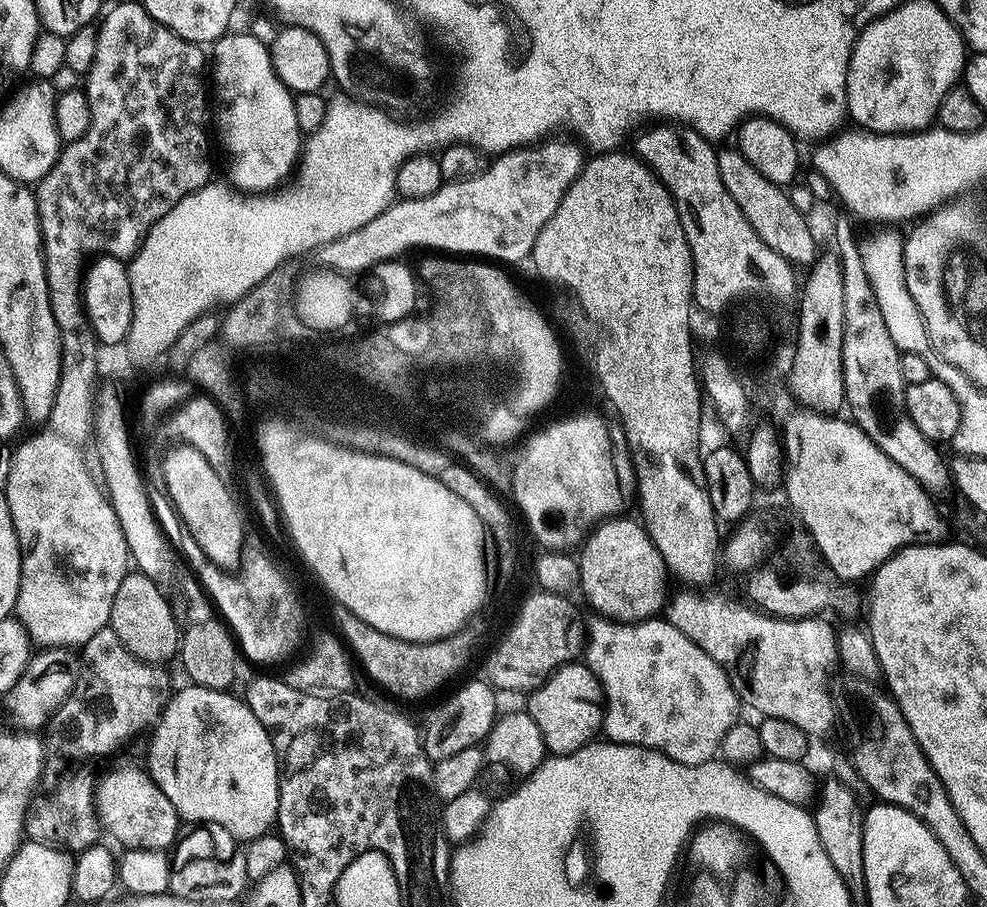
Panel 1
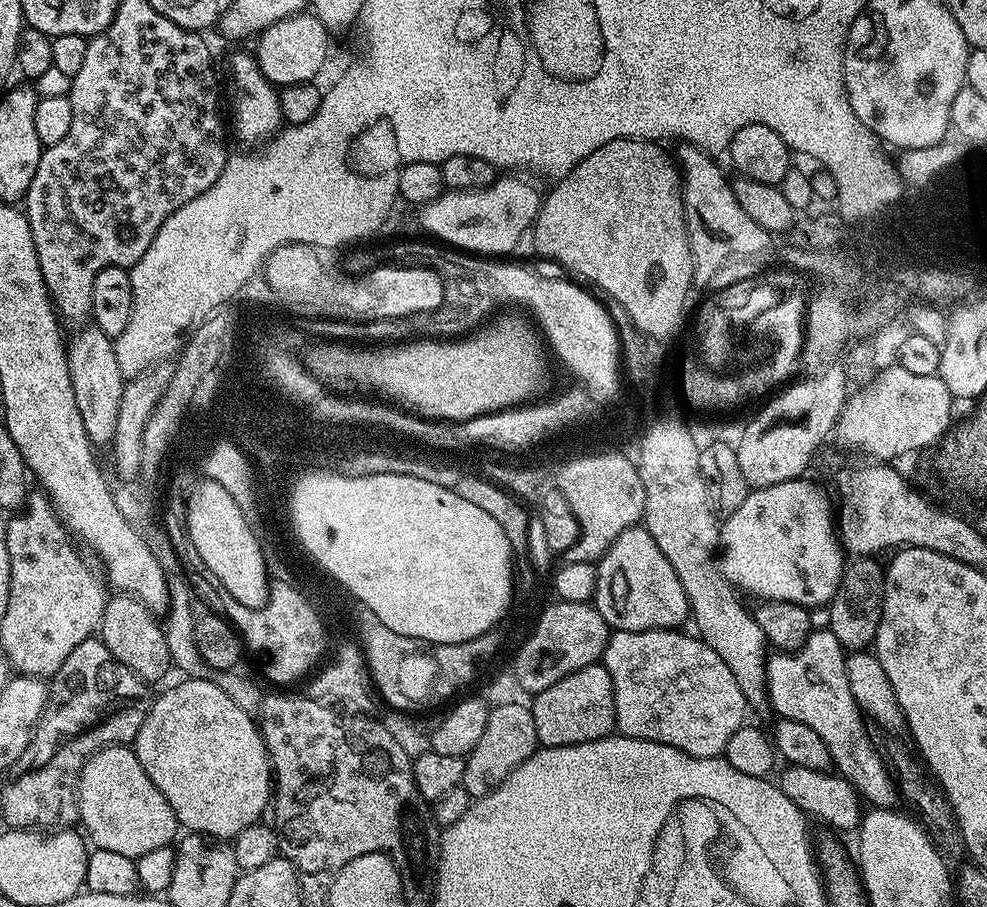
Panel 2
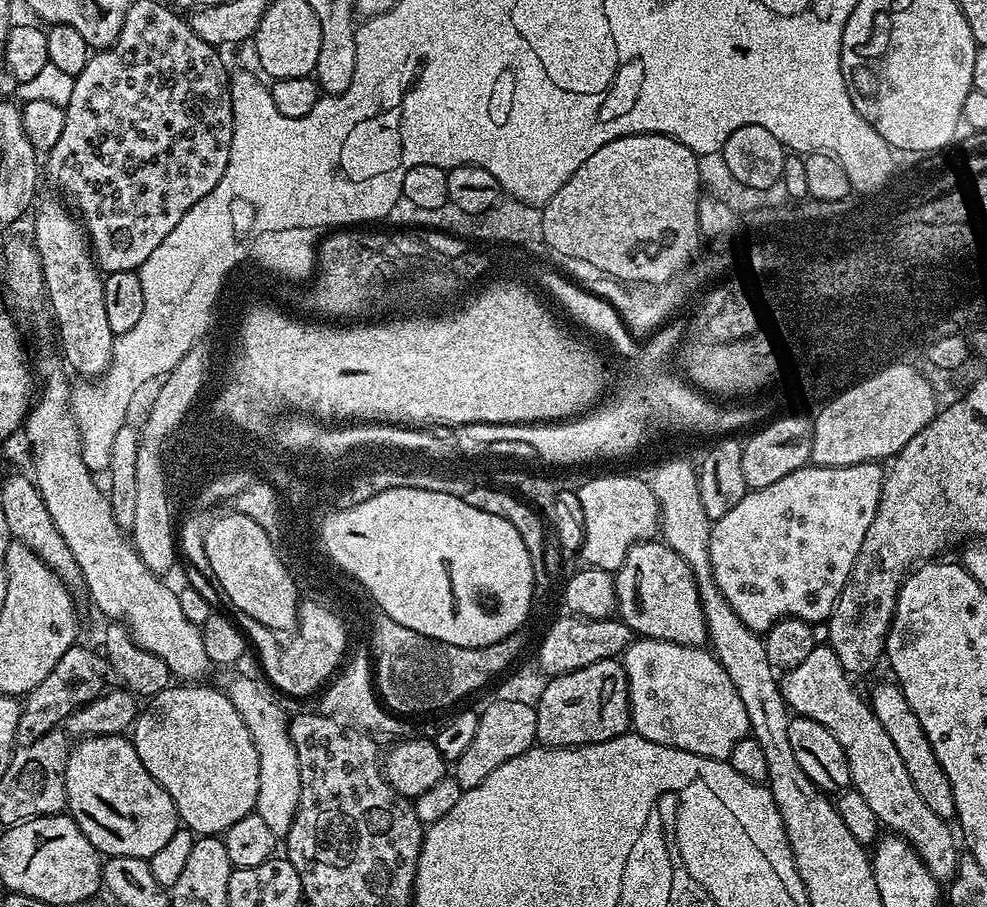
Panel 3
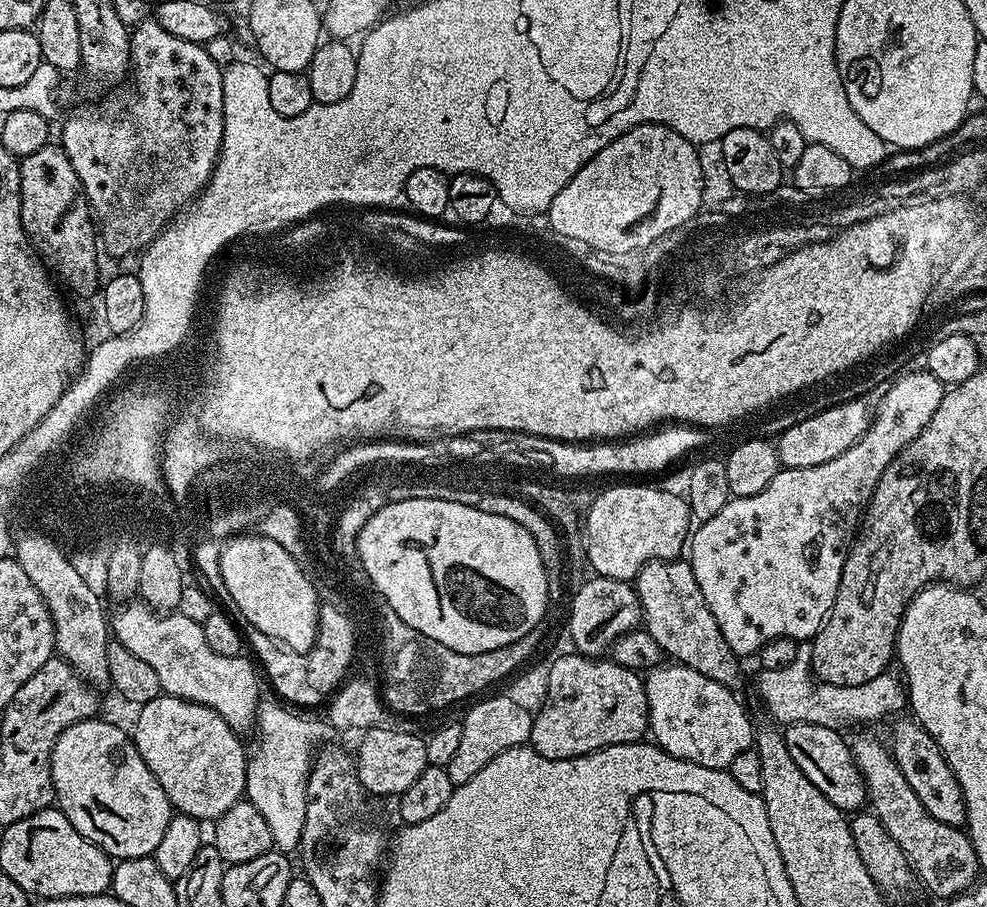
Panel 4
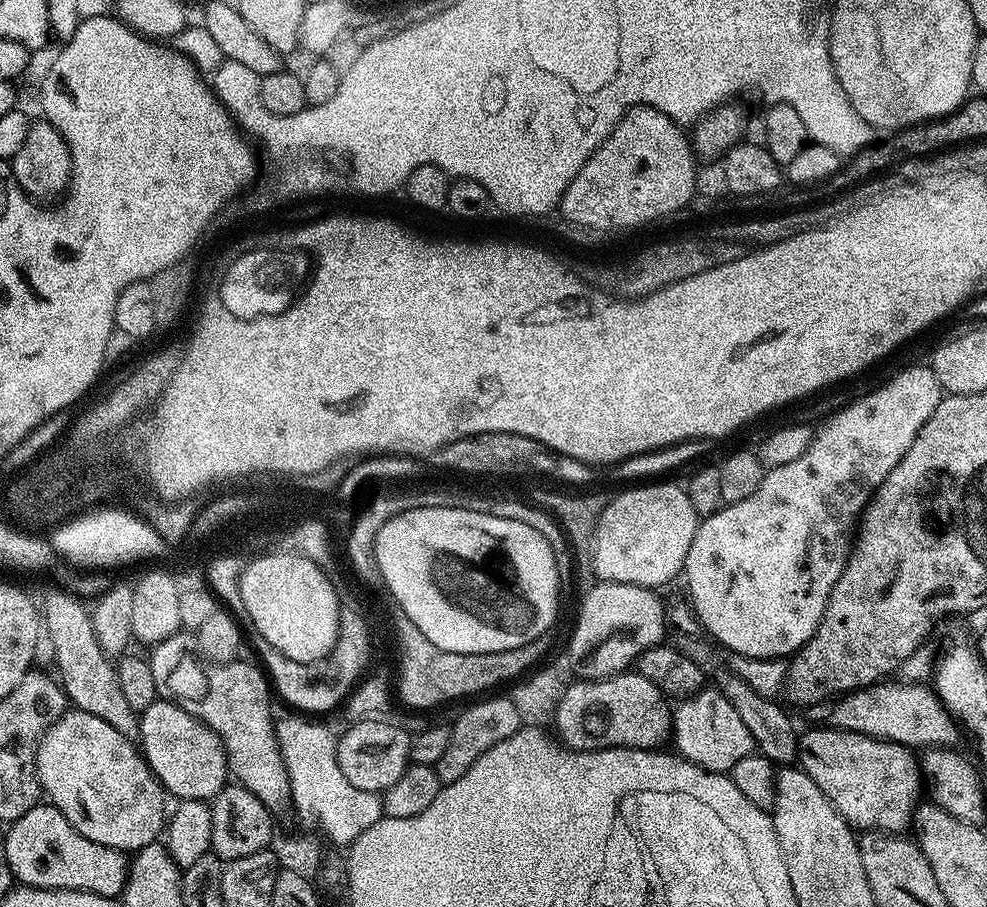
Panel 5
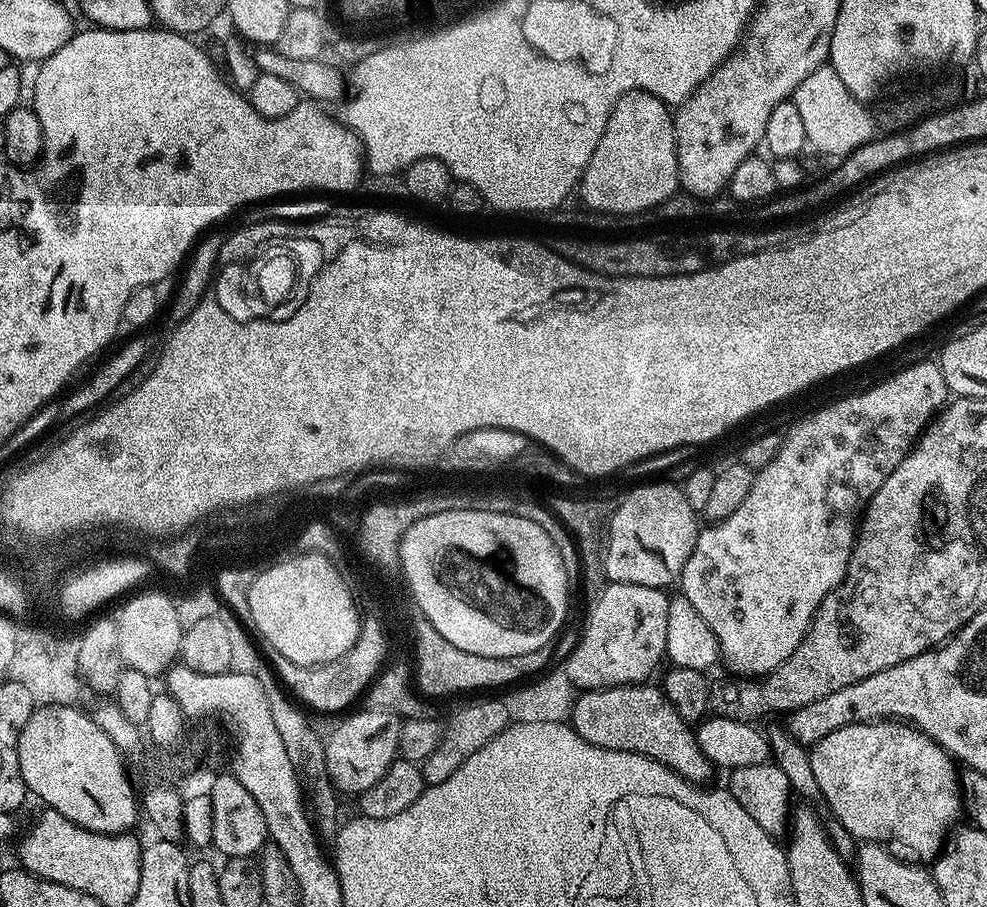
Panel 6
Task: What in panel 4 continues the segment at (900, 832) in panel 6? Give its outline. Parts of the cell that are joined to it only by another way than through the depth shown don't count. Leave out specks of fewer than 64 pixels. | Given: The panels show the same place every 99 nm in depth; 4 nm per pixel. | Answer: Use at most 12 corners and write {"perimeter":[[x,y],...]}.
{"perimeter":[[789,724],[786,750],[845,814],[866,804],[847,739]]}

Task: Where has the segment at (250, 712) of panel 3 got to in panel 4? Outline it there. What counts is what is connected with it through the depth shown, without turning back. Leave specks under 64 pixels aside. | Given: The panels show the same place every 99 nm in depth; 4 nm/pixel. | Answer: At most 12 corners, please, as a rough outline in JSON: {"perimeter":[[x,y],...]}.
{"perimeter":[[279,699],[256,707],[244,796],[292,854],[308,772],[333,735]]}

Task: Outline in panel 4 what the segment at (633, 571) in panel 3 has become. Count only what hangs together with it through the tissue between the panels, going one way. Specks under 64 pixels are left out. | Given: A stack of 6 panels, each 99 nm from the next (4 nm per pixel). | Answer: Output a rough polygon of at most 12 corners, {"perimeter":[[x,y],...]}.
{"perimeter":[[687,559],[652,560],[634,587],[665,657],[739,689]]}

